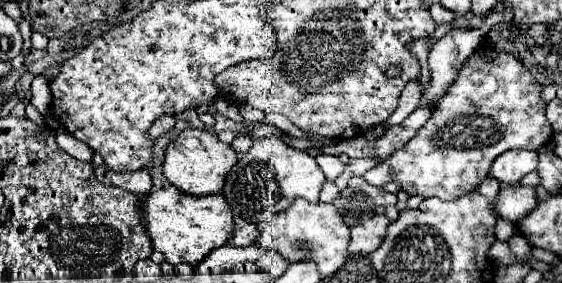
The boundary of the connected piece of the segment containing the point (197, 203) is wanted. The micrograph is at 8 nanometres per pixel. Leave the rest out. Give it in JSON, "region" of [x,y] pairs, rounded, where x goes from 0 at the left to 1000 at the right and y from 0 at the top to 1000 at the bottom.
{"region":[[[306,654],[267,682],[256,696],[256,795],[274,859],[274,880],[292,901],[292,915],[306,936],[335,929],[352,936],[377,880],[388,880],[406,859],[416,781],[413,739],[406,731],[395,689],[367,689],[367,696],[331,696],[331,682],[317,682]]]}

